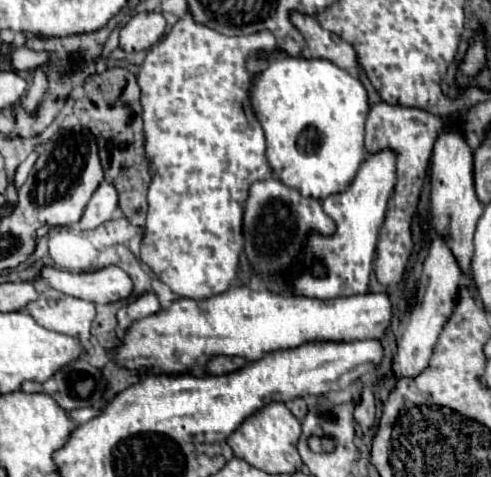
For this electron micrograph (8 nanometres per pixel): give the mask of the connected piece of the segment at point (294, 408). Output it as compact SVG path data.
M295 398L295 400L287 402L287 406L289 406L289 410L295 414L295 418L299 418L299 420L305 418L305 414L307 414L307 404L305 404L303 398Z

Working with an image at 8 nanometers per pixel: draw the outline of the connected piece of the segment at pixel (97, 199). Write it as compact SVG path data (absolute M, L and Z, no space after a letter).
M109 182L99 184L99 188L93 192L91 200L85 206L85 212L79 220L81 230L91 230L101 226L103 222L111 220L113 212L117 210L117 194L115 188Z

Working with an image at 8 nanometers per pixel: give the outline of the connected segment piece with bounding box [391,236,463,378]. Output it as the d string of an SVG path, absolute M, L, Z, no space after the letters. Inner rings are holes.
M435 236L431 242L429 256L423 266L421 280L419 280L415 308L405 324L405 332L399 340L399 348L393 358L393 364L391 364L391 374L395 378L415 378L417 374L421 374L429 366L429 358L433 354L433 346L437 342L437 336L441 334L443 326L447 324L447 320L455 308L461 276L463 274L459 270L459 264L455 262L451 250L447 250L447 244L443 242L443 238Z

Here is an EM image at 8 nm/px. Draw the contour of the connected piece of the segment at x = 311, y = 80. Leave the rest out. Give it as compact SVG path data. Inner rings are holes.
M291 56L275 58L267 70L253 78L251 104L265 132L265 156L269 166L285 186L299 190L303 196L323 200L331 194L343 192L355 180L357 170L365 158L363 134L369 102L363 84L347 70L341 70L329 60L305 60Z

